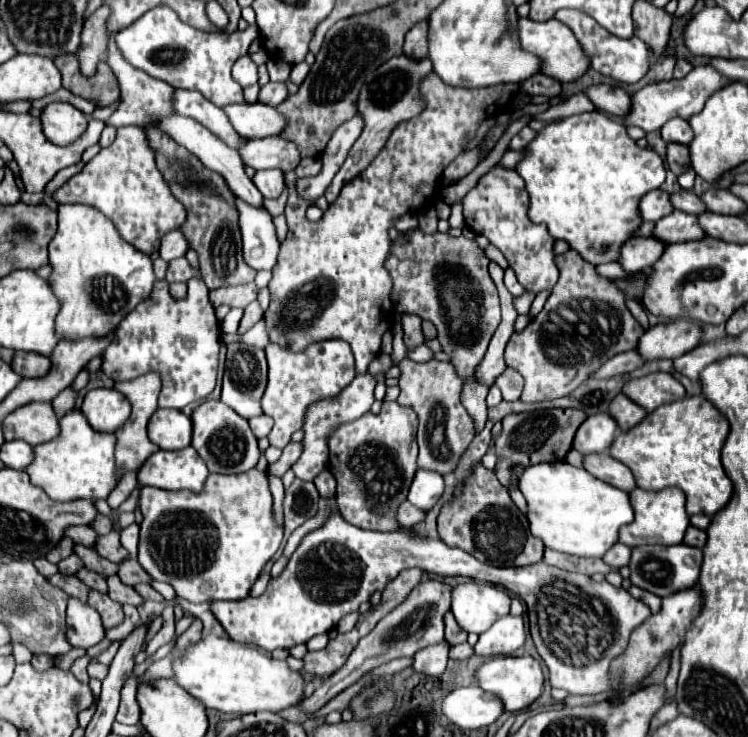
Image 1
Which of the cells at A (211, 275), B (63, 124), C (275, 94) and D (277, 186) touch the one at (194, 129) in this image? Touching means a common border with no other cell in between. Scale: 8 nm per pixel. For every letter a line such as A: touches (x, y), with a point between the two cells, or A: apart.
A: touches (199, 159)
B: apart
C: apart
D: touches (257, 189)

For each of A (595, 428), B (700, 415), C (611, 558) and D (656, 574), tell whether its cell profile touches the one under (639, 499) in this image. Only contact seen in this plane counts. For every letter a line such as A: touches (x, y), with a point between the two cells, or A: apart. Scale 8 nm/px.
A: apart
B: touches (668, 487)
C: touches (624, 544)
D: touches (656, 544)

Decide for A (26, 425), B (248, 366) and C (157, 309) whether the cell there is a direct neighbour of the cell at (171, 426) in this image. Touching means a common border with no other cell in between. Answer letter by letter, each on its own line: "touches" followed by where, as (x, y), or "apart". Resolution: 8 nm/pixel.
A: apart
B: apart
C: touches (170, 408)

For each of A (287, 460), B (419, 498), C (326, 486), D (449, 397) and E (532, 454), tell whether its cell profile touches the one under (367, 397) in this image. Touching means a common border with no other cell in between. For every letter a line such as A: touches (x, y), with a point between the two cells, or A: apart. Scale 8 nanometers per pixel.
A: touches (299, 455)
B: apart
C: touches (319, 473)
D: apart
E: apart

